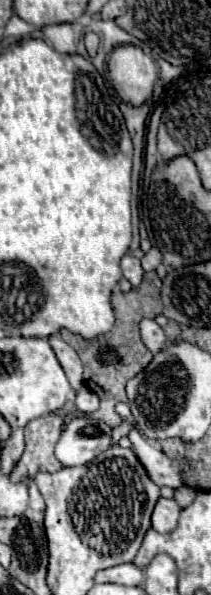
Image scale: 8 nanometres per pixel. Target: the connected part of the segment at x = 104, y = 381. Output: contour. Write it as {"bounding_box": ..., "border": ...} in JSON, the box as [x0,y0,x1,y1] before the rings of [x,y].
{"bounding_box":[61,272,161,428],"border":[[[147,272],[145,278],[143,278],[143,286],[141,288],[133,288],[129,294],[121,294],[115,292],[111,302],[113,302],[113,308],[115,308],[115,326],[111,332],[107,334],[101,334],[99,338],[95,338],[93,342],[85,342],[83,338],[71,334],[71,332],[65,332],[61,330],[63,334],[63,340],[67,344],[71,344],[77,352],[79,352],[79,346],[81,346],[81,362],[85,366],[85,384],[91,392],[95,392],[101,400],[101,408],[91,414],[99,420],[103,420],[105,424],[109,424],[111,428],[119,426],[123,420],[121,416],[115,412],[115,406],[119,402],[127,402],[127,396],[125,396],[125,382],[129,378],[133,378],[135,374],[139,374],[141,370],[147,368],[147,364],[153,360],[153,354],[147,350],[147,346],[143,344],[141,340],[141,334],[139,334],[139,322],[143,318],[155,318],[161,314],[161,298],[159,298],[159,292],[153,288],[153,286],[145,286],[145,280],[153,280],[153,284],[157,284],[157,290],[161,290],[161,280],[157,276],[157,272]]]}

